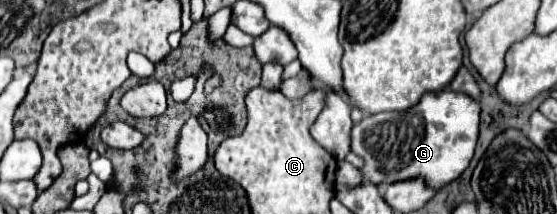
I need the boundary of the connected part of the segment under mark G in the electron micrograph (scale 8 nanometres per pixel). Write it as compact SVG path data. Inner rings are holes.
M444 88L440 92L426 92L422 100L402 112L380 112L364 118L352 128L352 152L364 158L364 182L370 184L392 184L394 180L410 180L410 176L422 176L434 190L442 188L450 180L456 180L474 156L474 146L478 140L480 124L480 104L462 92L452 92Z

